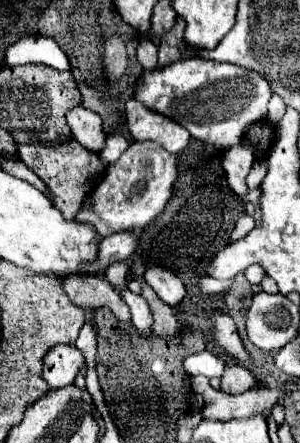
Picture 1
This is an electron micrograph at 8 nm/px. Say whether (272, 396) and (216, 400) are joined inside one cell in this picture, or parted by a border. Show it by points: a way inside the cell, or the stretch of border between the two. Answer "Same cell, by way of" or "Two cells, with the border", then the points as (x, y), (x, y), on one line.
Same cell, by way of (244, 399)

